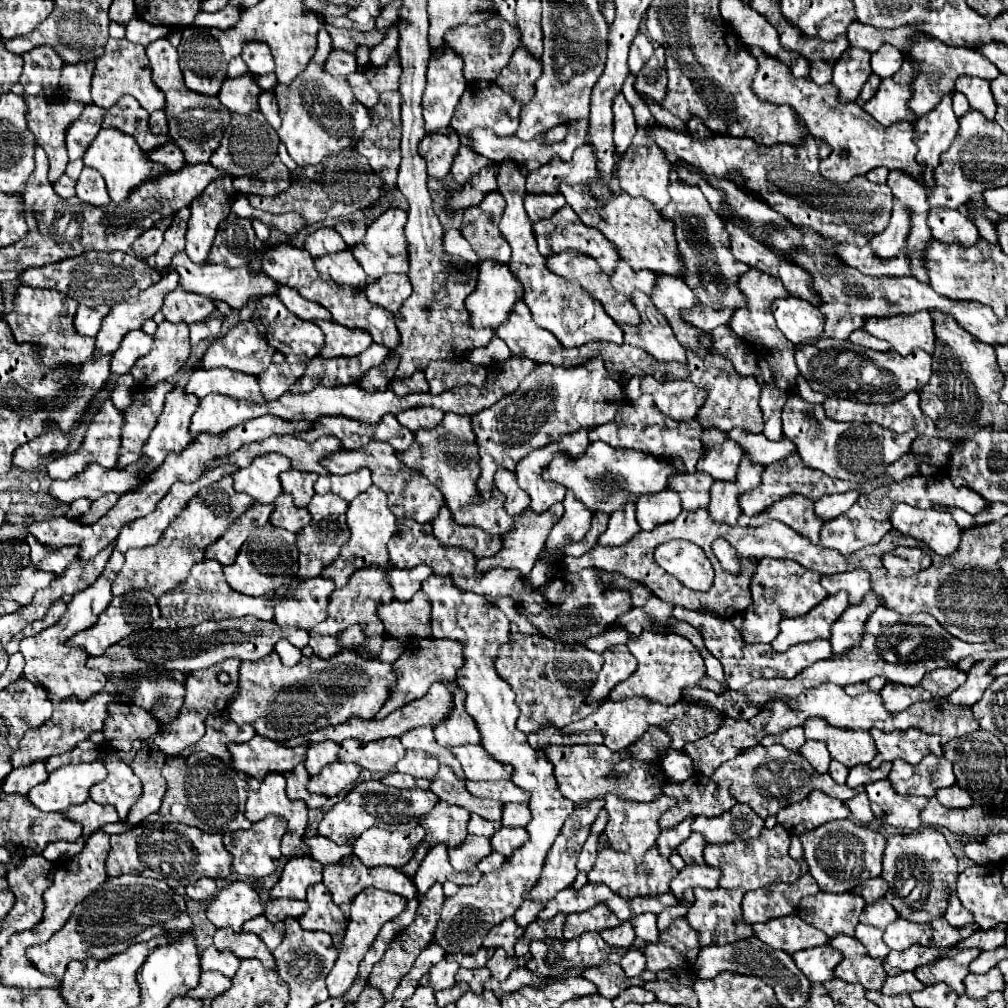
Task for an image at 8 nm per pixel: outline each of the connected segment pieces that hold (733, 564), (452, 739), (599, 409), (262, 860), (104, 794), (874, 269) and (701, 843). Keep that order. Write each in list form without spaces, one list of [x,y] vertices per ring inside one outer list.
[[[715,540],[713,542],[713,552],[717,556],[717,560],[721,562],[721,566],[729,572],[729,574],[739,574],[741,572],[741,562],[739,562],[739,556],[737,556],[737,550],[731,548],[727,544],[727,540]]]
[[[449,682],[447,686],[455,696],[455,702],[453,702],[455,708],[453,708],[453,716],[449,716],[445,724],[435,728],[437,742],[447,748],[465,746],[465,744],[481,744],[477,722],[465,712],[465,696],[461,696],[461,690],[457,688],[455,682]]]
[[[595,356],[593,360],[589,360],[587,364],[575,366],[575,368],[553,368],[551,364],[539,364],[517,388],[517,392],[501,398],[497,404],[485,408],[479,412],[479,416],[471,416],[471,424],[473,424],[473,432],[477,438],[477,446],[479,446],[479,468],[481,474],[477,478],[477,492],[487,500],[491,496],[493,490],[493,476],[497,470],[509,470],[513,472],[513,466],[523,460],[533,448],[539,446],[547,446],[551,442],[559,442],[561,436],[577,432],[581,428],[591,428],[597,424],[607,424],[609,420],[615,418],[615,414],[619,412],[619,408],[625,402],[625,394],[623,394],[623,386],[617,384],[615,380],[611,380],[611,376],[607,374],[601,356]]]
[[[267,816],[265,820],[253,824],[249,830],[227,832],[223,836],[223,844],[229,850],[229,854],[233,856],[233,870],[247,878],[255,878],[255,880],[273,874],[277,868],[277,862],[281,858],[279,844],[285,834],[287,834],[287,824],[285,824],[285,818],[281,818],[281,816]]]
[[[101,748],[99,758],[109,770],[107,778],[91,788],[91,800],[97,804],[113,804],[121,816],[121,822],[127,818],[129,808],[141,798],[141,782],[133,774],[131,766],[125,764],[113,750]]]
[[[839,244],[839,248],[835,250],[835,256],[843,264],[857,268],[865,276],[873,276],[873,278],[909,276],[909,258],[905,256],[905,252],[901,252],[897,260],[877,260],[877,256],[869,252],[869,244],[863,248],[855,244]]]
[[[691,834],[679,848],[679,856],[685,860],[687,866],[699,866],[699,864],[705,864],[703,860],[703,848],[705,848],[705,840],[701,834]]]

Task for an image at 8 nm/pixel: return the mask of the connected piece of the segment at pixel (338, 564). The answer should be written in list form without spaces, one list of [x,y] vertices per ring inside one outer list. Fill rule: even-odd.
[[[371,486],[367,492],[363,492],[349,504],[347,522],[349,522],[351,538],[345,544],[345,548],[341,548],[341,556],[329,568],[323,570],[323,578],[333,580],[337,588],[343,588],[353,572],[367,566],[385,566],[389,562],[387,542],[389,542],[389,536],[393,536],[395,524],[397,524],[393,512],[389,512],[387,508],[385,492],[381,492],[377,486]]]

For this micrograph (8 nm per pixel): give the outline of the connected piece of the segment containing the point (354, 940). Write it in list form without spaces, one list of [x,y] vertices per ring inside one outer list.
[[[373,886],[365,888],[355,900],[353,900],[353,906],[351,906],[351,914],[349,914],[349,928],[345,930],[345,938],[343,938],[343,946],[339,950],[339,958],[333,966],[333,970],[329,972],[327,976],[327,990],[331,996],[341,996],[345,990],[349,990],[349,984],[353,984],[355,976],[357,976],[357,968],[359,968],[359,962],[361,958],[365,956],[365,952],[369,952],[379,928],[393,920],[395,916],[399,916],[405,908],[407,900],[399,894],[393,894],[393,892],[383,892],[383,890],[377,890]]]

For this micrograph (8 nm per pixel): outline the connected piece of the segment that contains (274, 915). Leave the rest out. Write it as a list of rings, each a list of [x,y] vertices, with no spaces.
[[[279,898],[279,900],[269,900],[265,904],[265,918],[273,924],[281,922],[281,920],[287,920],[287,918],[301,918],[307,910],[307,902],[299,902],[299,900],[285,900],[285,898]]]

